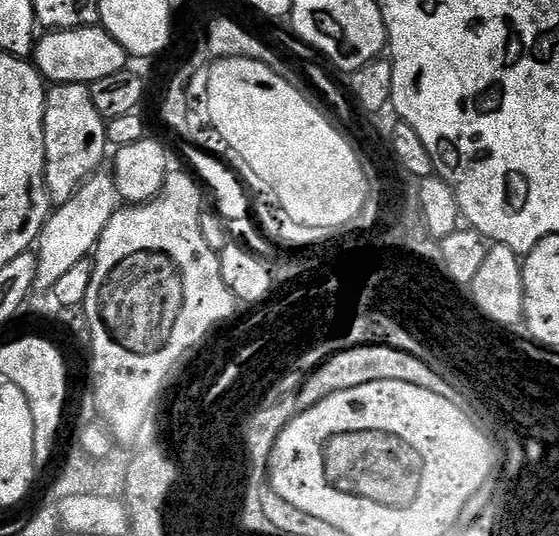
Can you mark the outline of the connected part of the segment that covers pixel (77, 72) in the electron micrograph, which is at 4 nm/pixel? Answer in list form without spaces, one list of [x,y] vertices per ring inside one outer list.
[[[79,27],[69,31],[48,31],[39,36],[34,52],[34,66],[49,84],[82,83],[90,85],[125,70],[129,66],[128,52],[110,37],[103,27]]]

